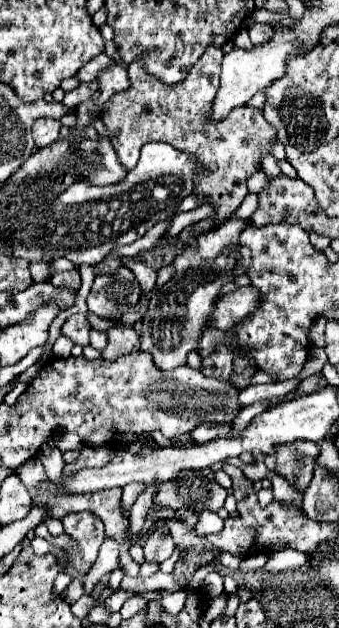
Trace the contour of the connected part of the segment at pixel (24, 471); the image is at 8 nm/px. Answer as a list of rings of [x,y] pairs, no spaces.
[[[33,457],[31,461],[23,463],[23,465],[17,469],[17,475],[19,475],[19,479],[23,481],[23,485],[29,489],[29,493],[35,495],[35,487],[37,487],[39,481],[43,481],[45,471],[43,471],[41,461],[39,461],[37,457]]]

